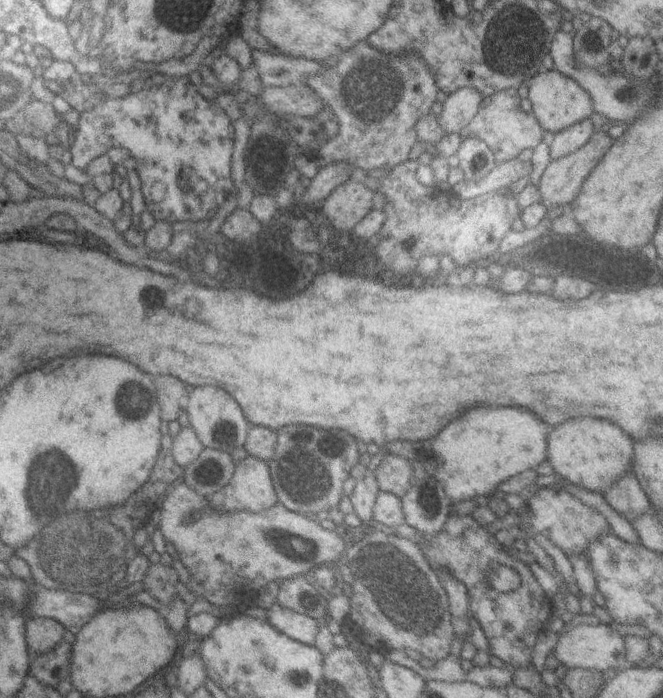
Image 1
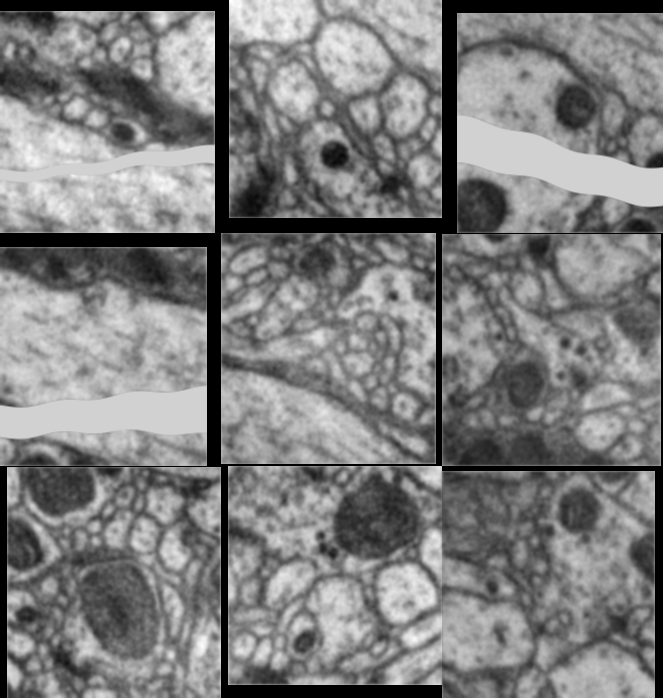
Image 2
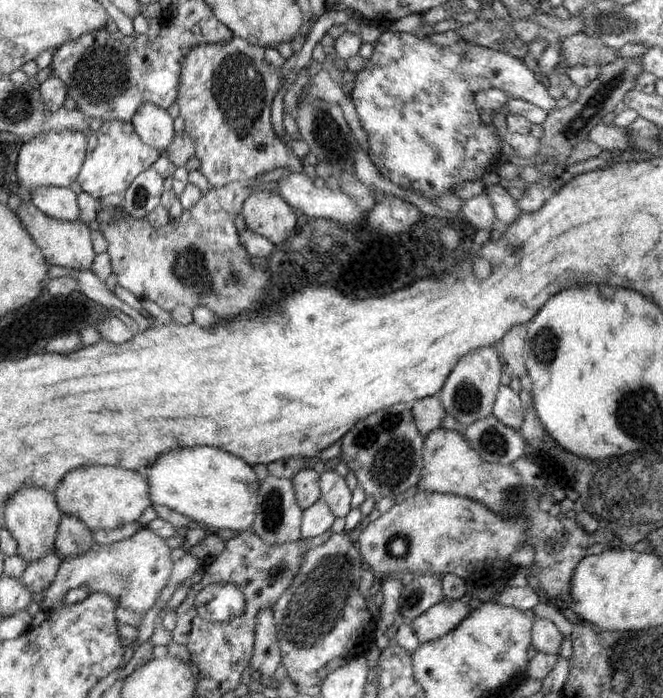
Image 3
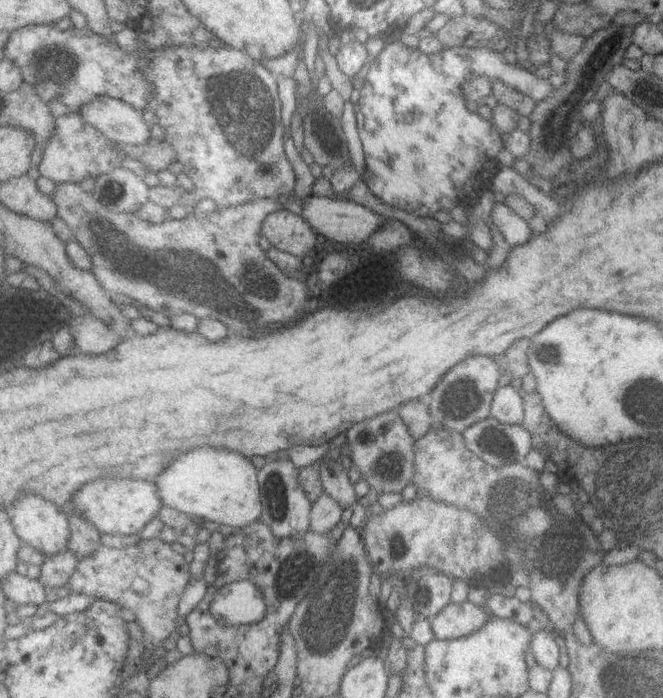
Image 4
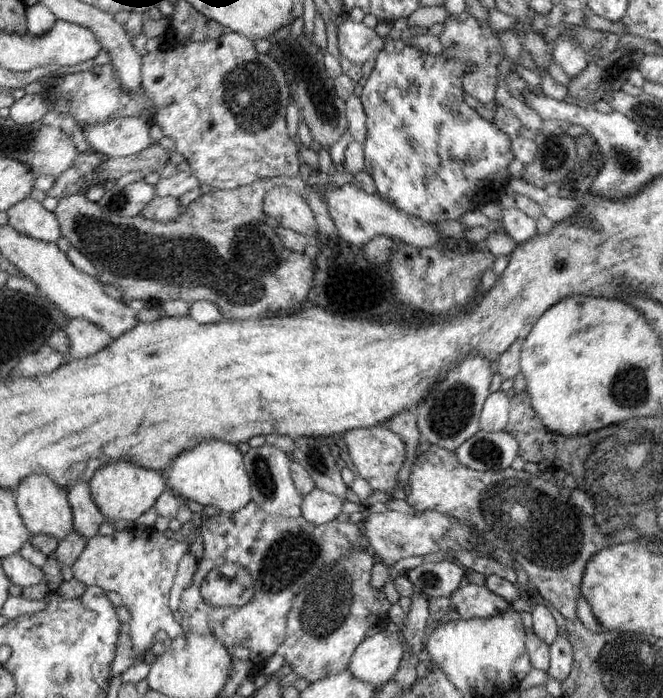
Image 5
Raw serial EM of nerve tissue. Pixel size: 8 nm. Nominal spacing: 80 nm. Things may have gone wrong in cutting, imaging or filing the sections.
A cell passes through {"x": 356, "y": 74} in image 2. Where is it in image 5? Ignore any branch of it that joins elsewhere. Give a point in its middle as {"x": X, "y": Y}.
{"x": 122, "y": 491}

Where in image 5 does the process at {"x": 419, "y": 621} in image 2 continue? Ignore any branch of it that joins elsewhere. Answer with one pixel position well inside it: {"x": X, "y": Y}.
{"x": 26, "y": 216}

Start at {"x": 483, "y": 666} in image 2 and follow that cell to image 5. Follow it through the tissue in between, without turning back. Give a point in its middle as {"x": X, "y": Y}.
{"x": 629, "y": 590}

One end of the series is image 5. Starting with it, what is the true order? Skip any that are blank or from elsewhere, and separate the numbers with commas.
5, 4, 3, 1, 2

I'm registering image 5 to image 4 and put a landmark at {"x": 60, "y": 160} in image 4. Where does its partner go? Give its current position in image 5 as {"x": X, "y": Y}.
{"x": 67, "y": 183}

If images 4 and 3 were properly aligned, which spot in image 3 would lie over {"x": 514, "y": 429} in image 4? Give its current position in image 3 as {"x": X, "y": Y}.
{"x": 514, "y": 431}

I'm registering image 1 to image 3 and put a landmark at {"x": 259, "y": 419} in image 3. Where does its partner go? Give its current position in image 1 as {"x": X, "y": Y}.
{"x": 413, "y": 390}

